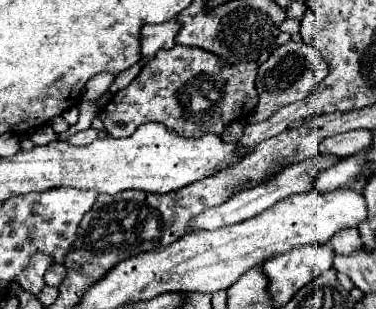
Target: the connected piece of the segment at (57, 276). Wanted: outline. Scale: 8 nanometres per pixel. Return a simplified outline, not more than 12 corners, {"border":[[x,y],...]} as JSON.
{"border":[[53,263],[45,273],[47,285],[59,285],[65,279],[63,265]]}

